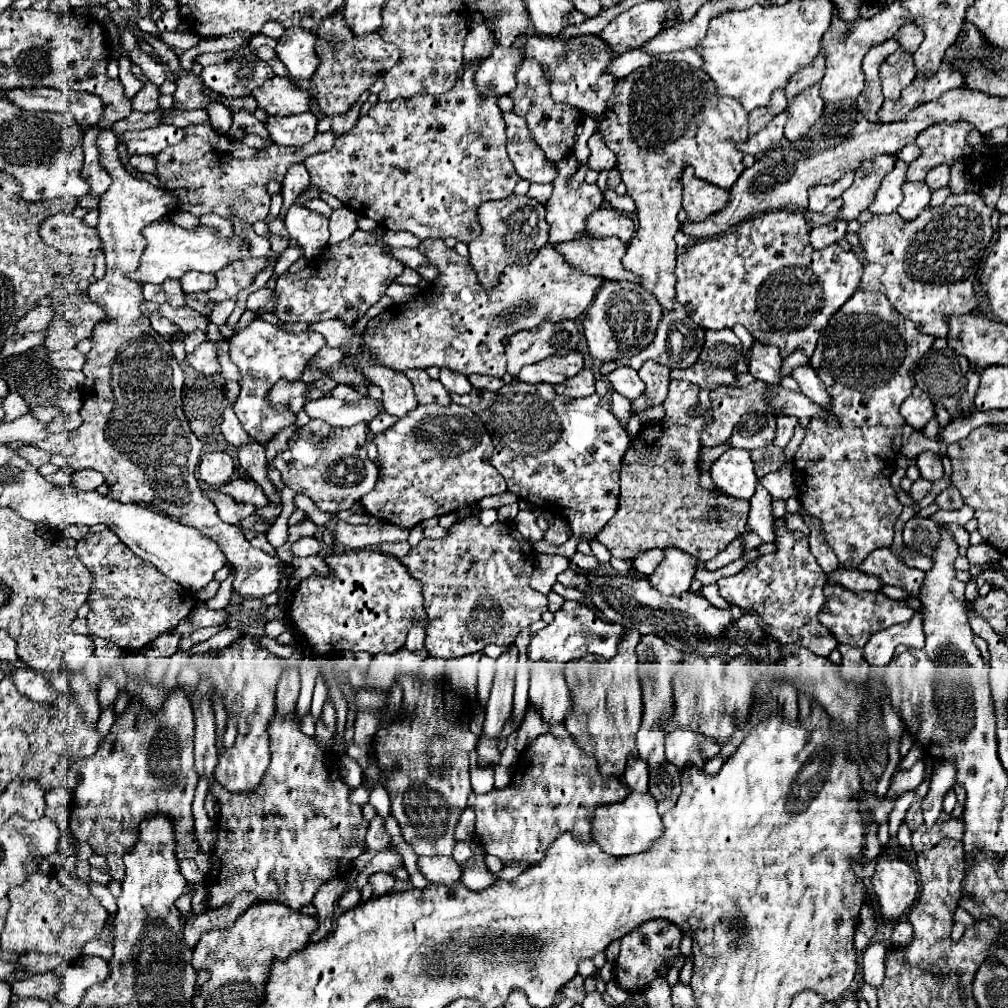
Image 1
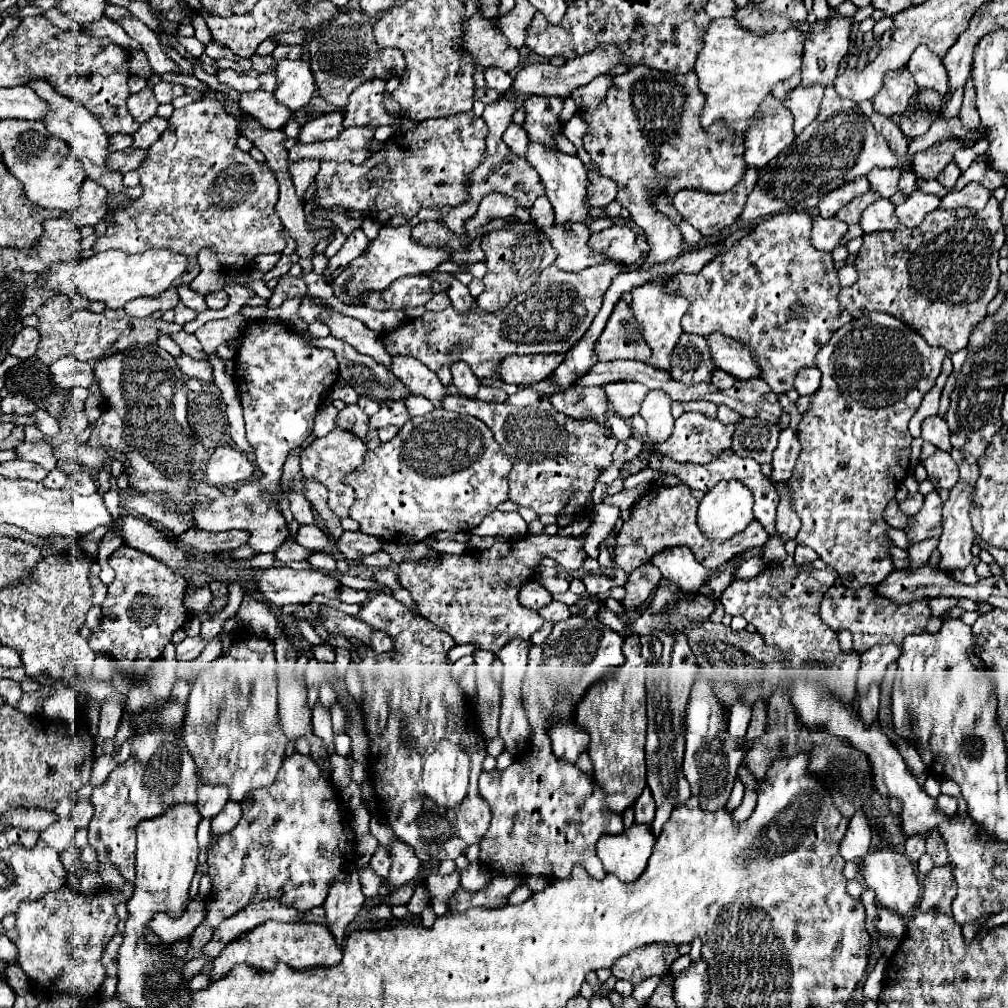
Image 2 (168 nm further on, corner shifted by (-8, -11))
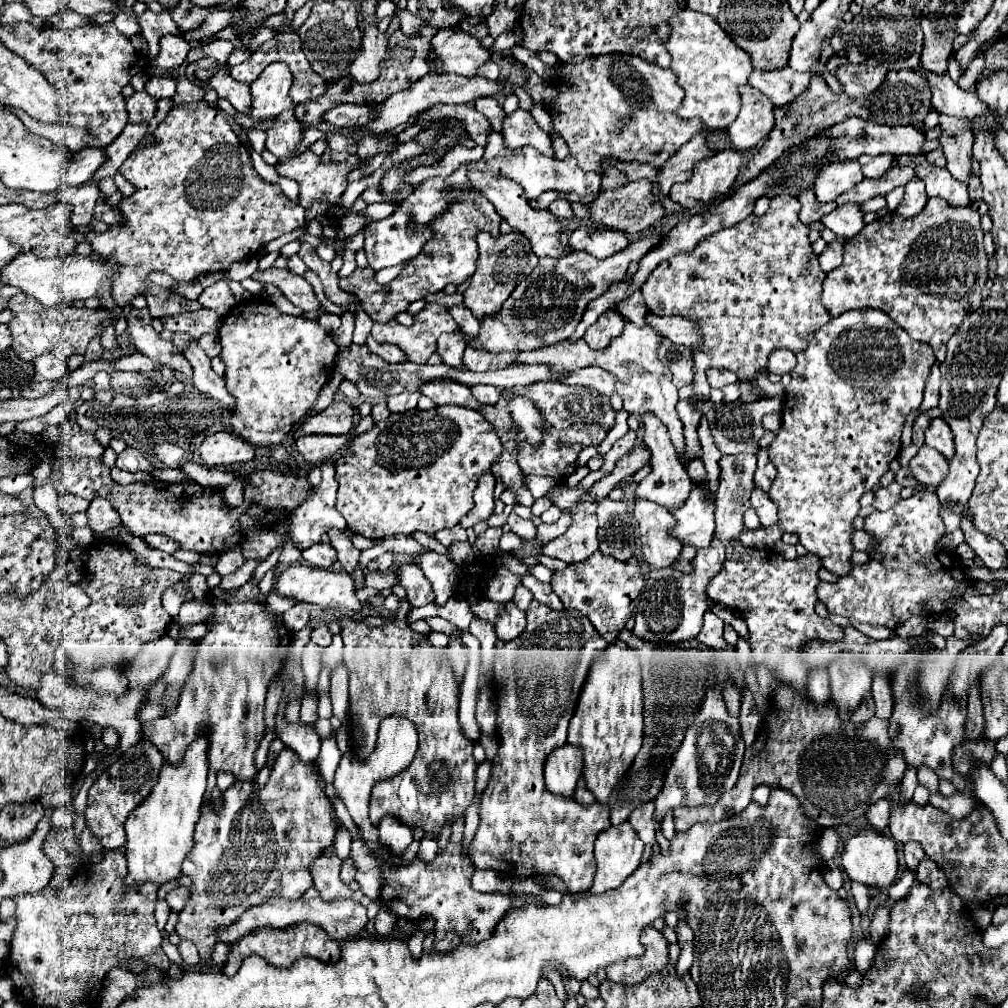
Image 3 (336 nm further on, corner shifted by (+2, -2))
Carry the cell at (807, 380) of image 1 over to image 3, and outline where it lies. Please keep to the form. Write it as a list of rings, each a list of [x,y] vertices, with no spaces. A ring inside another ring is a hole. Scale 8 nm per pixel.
[[[775,350],[769,358],[769,372],[783,376],[783,374],[789,374],[795,364],[797,360],[791,350]]]

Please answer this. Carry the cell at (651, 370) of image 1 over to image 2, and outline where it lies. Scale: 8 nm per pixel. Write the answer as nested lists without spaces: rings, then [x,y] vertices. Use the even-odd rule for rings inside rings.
[[[649,391],[643,405],[641,417],[647,421],[647,435],[655,443],[663,443],[673,433],[673,415],[671,415],[671,397],[663,391]]]

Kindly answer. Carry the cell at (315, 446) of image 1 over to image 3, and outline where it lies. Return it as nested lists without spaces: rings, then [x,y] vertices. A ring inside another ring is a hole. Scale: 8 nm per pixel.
[[[307,434],[297,438],[297,450],[303,456],[305,462],[321,464],[327,460],[333,460],[335,454],[341,450],[341,446],[347,442],[347,436],[335,436],[335,434]]]

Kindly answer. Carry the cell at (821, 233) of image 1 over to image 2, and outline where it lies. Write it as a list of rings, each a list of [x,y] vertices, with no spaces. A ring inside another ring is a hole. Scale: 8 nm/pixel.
[[[815,217],[811,229],[811,243],[819,251],[833,251],[839,245],[839,239],[847,233],[847,223],[831,217]]]

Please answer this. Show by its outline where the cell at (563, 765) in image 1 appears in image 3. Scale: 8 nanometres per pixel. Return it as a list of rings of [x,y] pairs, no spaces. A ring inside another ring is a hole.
[[[533,600],[527,610],[527,628],[509,642],[497,642],[493,690],[497,698],[497,736],[499,752],[493,760],[493,772],[487,788],[479,796],[479,828],[469,846],[469,858],[477,868],[491,868],[511,878],[533,878],[535,874],[557,874],[567,890],[589,890],[595,876],[593,842],[601,830],[611,826],[609,806],[577,804],[573,798],[561,798],[545,786],[543,764],[547,754],[565,744],[567,724],[575,712],[579,690],[599,650],[607,642],[593,630],[593,624],[577,610],[551,610]]]

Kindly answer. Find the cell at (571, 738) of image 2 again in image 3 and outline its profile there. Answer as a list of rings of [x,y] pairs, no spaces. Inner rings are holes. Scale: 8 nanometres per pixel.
[[[559,746],[545,762],[545,784],[551,792],[573,796],[577,778],[583,770],[583,754],[579,746]]]

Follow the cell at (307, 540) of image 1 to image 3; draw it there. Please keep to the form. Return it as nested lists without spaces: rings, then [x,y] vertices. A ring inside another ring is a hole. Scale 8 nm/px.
[[[313,544],[311,548],[301,552],[301,558],[317,568],[329,568],[337,560],[331,544]]]

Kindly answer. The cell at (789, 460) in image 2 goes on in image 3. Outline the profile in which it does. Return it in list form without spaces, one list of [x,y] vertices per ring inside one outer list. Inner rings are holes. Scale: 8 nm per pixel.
[[[761,448],[757,452],[757,458],[759,458],[759,464],[757,464],[757,474],[755,474],[755,482],[759,488],[763,488],[765,492],[771,488],[773,480],[775,480],[775,474],[777,474],[777,468],[773,466],[773,462],[769,462],[769,454],[767,454],[767,448]]]

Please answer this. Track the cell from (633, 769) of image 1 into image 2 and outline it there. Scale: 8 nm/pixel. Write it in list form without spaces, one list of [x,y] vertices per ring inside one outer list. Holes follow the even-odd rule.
[[[647,787],[641,793],[641,797],[635,801],[633,809],[635,809],[635,823],[647,825],[651,829],[653,819],[655,819],[655,801],[653,801],[653,795],[651,795],[651,791]]]

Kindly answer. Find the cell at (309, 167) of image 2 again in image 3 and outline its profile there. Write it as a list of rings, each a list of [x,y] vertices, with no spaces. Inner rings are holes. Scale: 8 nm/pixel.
[[[285,110],[285,114],[279,114],[275,120],[275,126],[267,130],[267,150],[275,154],[279,162],[287,162],[295,158],[293,152],[301,140],[303,140],[303,130],[291,110]]]

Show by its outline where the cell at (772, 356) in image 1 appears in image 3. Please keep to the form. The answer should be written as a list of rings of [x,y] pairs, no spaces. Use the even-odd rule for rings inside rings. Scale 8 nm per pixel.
[[[649,314],[647,316],[649,324],[653,328],[659,330],[659,334],[663,334],[665,338],[669,338],[671,342],[683,344],[687,348],[699,346],[701,344],[701,332],[697,330],[697,322],[693,322],[691,318],[675,318],[675,316],[655,316]]]

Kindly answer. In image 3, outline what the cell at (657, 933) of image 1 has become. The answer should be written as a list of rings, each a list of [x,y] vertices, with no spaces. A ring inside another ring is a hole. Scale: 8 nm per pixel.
[[[649,926],[643,932],[641,942],[647,948],[643,956],[627,958],[625,962],[613,962],[607,966],[607,978],[611,982],[623,986],[635,986],[645,978],[649,978],[651,974],[657,974],[657,970],[661,970],[661,966],[669,962],[669,942],[665,940],[663,932]]]

